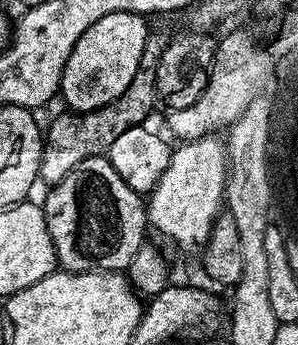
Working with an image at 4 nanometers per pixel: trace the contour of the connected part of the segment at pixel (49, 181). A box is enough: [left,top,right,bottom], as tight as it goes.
[39,30,166,186]

